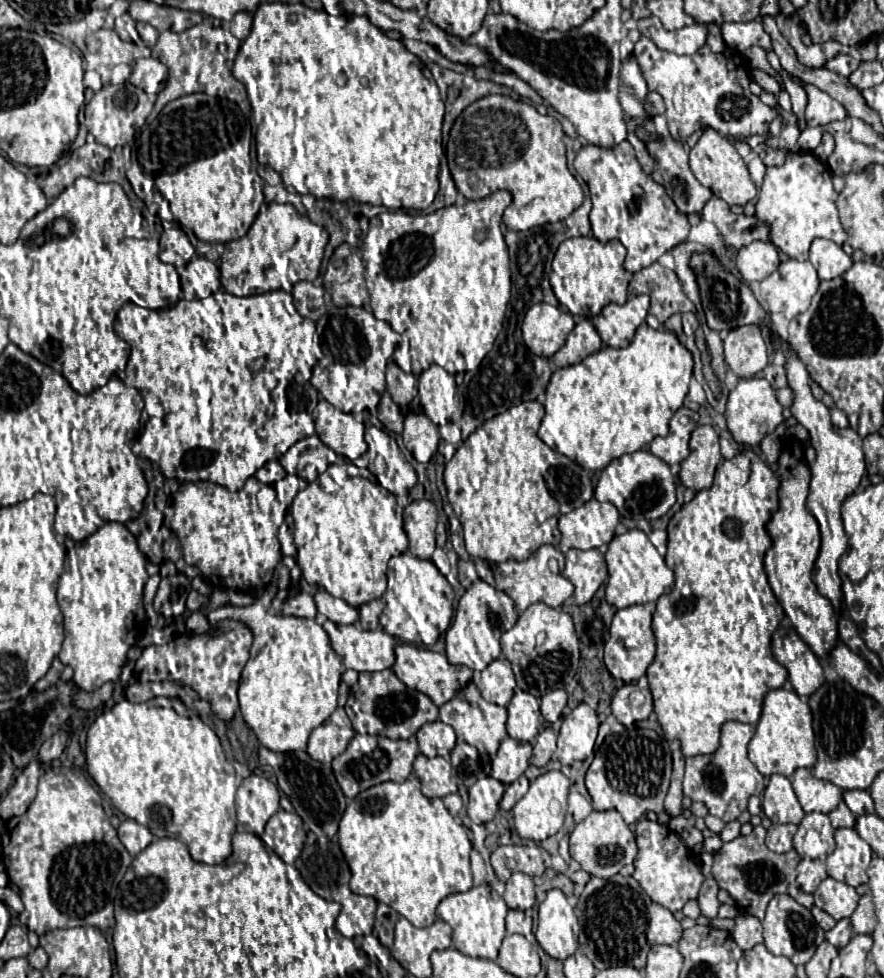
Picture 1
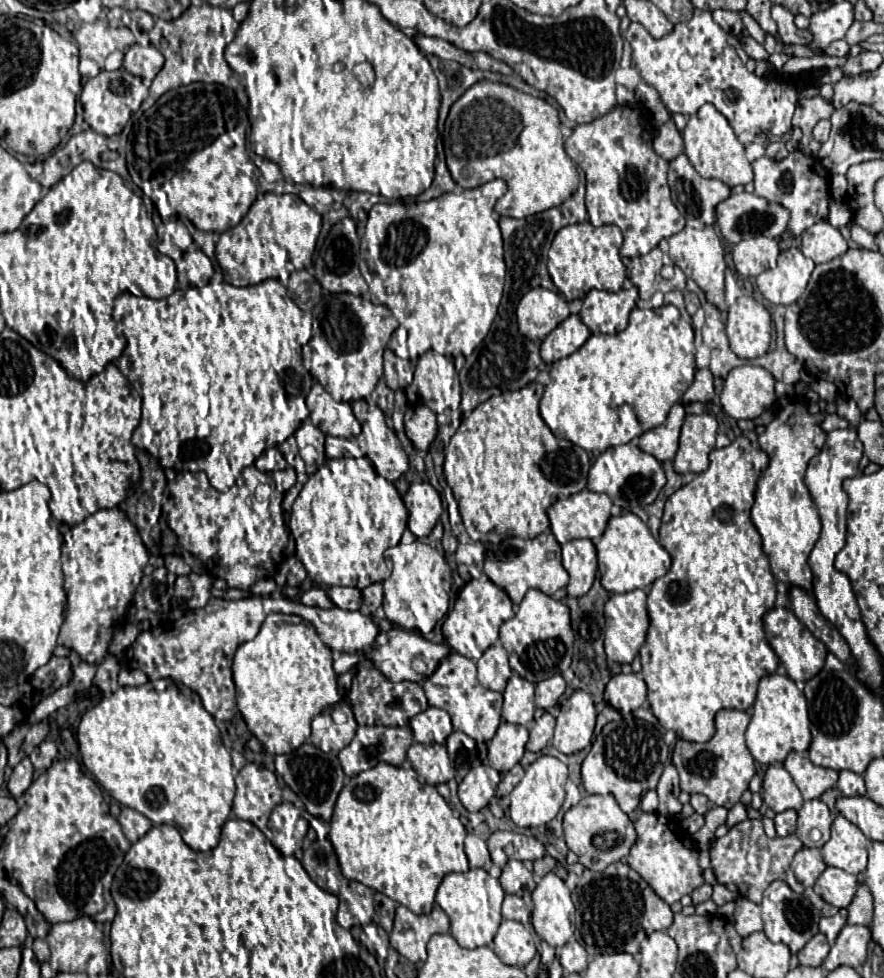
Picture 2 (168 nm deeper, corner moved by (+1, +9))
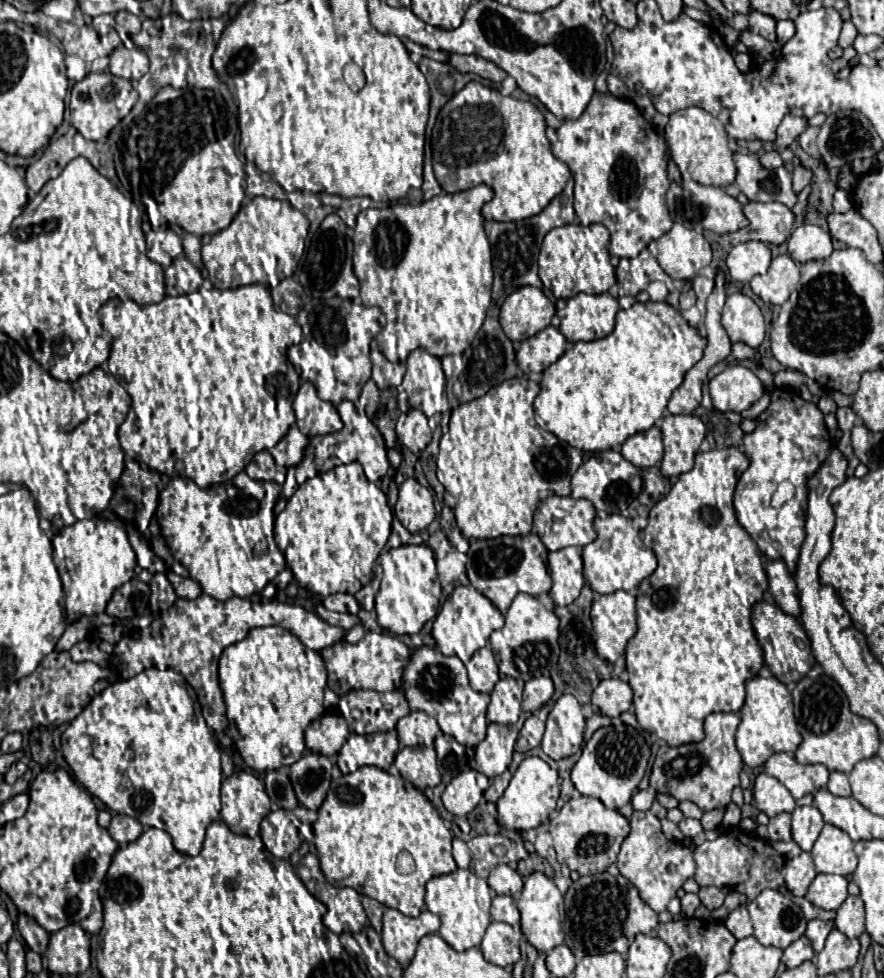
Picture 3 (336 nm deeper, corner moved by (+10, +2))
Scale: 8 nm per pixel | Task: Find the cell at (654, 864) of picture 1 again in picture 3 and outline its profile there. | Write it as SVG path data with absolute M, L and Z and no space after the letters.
M650 810L634 812L630 818L630 828L632 830L628 838L622 842L616 866L620 874L638 888L640 896L644 898L644 902L648 902L648 906L652 906L652 910L664 912L682 884L696 872L692 850L686 848L682 842L668 840L660 830L660 820Z

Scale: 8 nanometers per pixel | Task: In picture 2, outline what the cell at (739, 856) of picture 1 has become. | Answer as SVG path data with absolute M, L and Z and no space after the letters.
M747 819L737 823L735 827L729 829L729 833L725 837L719 837L713 841L711 849L709 849L709 857L711 857L711 869L715 873L717 883L735 883L739 889L739 895L753 901L753 903L761 903L761 895L763 891L769 887L771 881L781 879L785 881L795 893L803 893L805 887L795 879L793 871L791 871L791 861L793 855L803 847L803 843L797 839L797 835L787 835L787 837L775 837L769 839L763 831L763 823L759 819Z

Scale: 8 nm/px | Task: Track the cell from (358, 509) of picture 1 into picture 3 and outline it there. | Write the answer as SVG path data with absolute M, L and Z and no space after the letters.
M358 462L336 466L330 472L318 474L306 480L294 496L288 500L286 508L278 514L274 522L274 536L276 544L280 546L288 568L292 570L294 578L302 588L316 592L320 596L348 592L356 594L362 586L370 584L374 572L374 562L378 554L384 550L392 526L392 510L386 504L386 494L368 478Z

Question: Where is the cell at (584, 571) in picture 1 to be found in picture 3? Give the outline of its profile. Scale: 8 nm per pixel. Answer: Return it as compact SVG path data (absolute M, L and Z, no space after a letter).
M568 546L564 550L556 550L548 554L548 568L552 574L552 590L550 596L556 606L572 604L584 586L582 574L582 548Z

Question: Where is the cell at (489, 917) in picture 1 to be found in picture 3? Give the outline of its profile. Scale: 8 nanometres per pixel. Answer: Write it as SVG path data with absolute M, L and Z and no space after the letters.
M456 870L444 876L436 876L426 884L426 906L442 920L438 932L458 952L480 946L490 924L490 902L490 886L472 870Z

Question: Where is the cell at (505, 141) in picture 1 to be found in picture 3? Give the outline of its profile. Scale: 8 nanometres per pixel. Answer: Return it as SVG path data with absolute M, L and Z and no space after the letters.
M470 82L440 110L438 120L440 136L434 144L436 180L440 182L440 186L444 186L446 192L460 192L462 186L468 186L468 166L472 166L474 172L478 172L480 180L494 190L494 200L482 208L485 220L514 222L536 216L548 206L552 198L556 198L564 190L570 178L568 166L552 154L550 142L546 138L544 114L532 102L516 100L512 96L504 98L498 90L492 90L480 82Z

